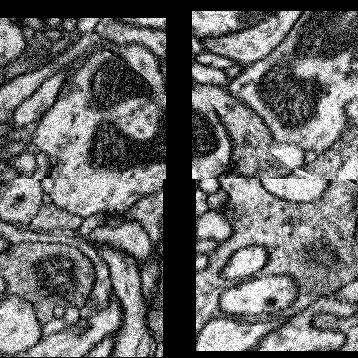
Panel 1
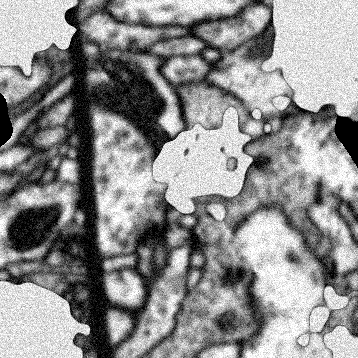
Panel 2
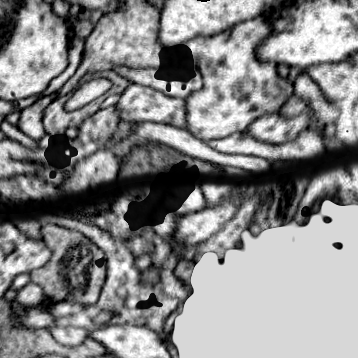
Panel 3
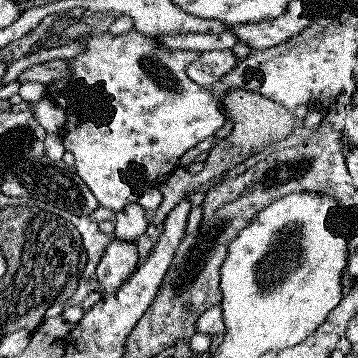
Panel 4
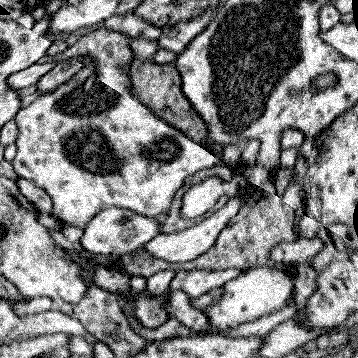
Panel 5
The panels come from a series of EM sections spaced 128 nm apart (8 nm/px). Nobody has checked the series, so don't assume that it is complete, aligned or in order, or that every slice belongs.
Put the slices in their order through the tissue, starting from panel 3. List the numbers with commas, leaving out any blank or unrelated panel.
3, 4, 2, 1, 5

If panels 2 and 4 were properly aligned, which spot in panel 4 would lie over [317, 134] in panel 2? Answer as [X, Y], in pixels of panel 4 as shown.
[346, 146]

